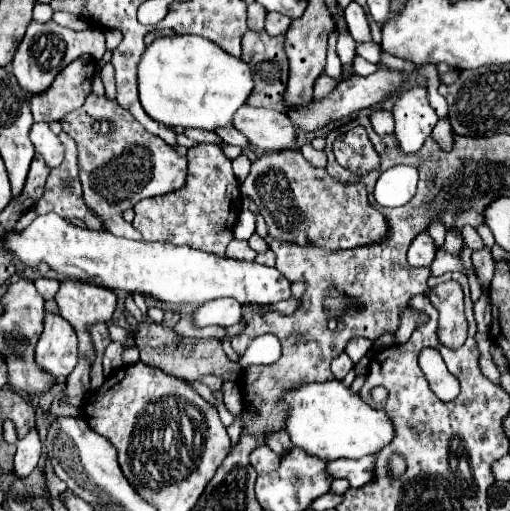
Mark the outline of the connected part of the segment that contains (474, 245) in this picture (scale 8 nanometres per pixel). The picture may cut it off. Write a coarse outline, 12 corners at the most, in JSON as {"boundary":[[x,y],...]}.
{"boundary":[[464,226],[464,244],[470,250],[482,250],[484,242],[476,228]]}

